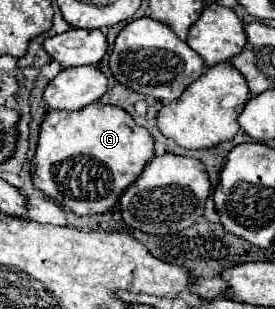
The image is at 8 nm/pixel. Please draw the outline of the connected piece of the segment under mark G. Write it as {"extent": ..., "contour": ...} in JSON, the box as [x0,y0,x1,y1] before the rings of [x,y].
{"extent":[31,101,153,215],"contour":[[[95,101],[79,111],[47,113],[31,161],[31,181],[75,215],[97,215],[117,205],[121,193],[153,157],[153,137],[145,127],[139,127],[125,109]]]}

